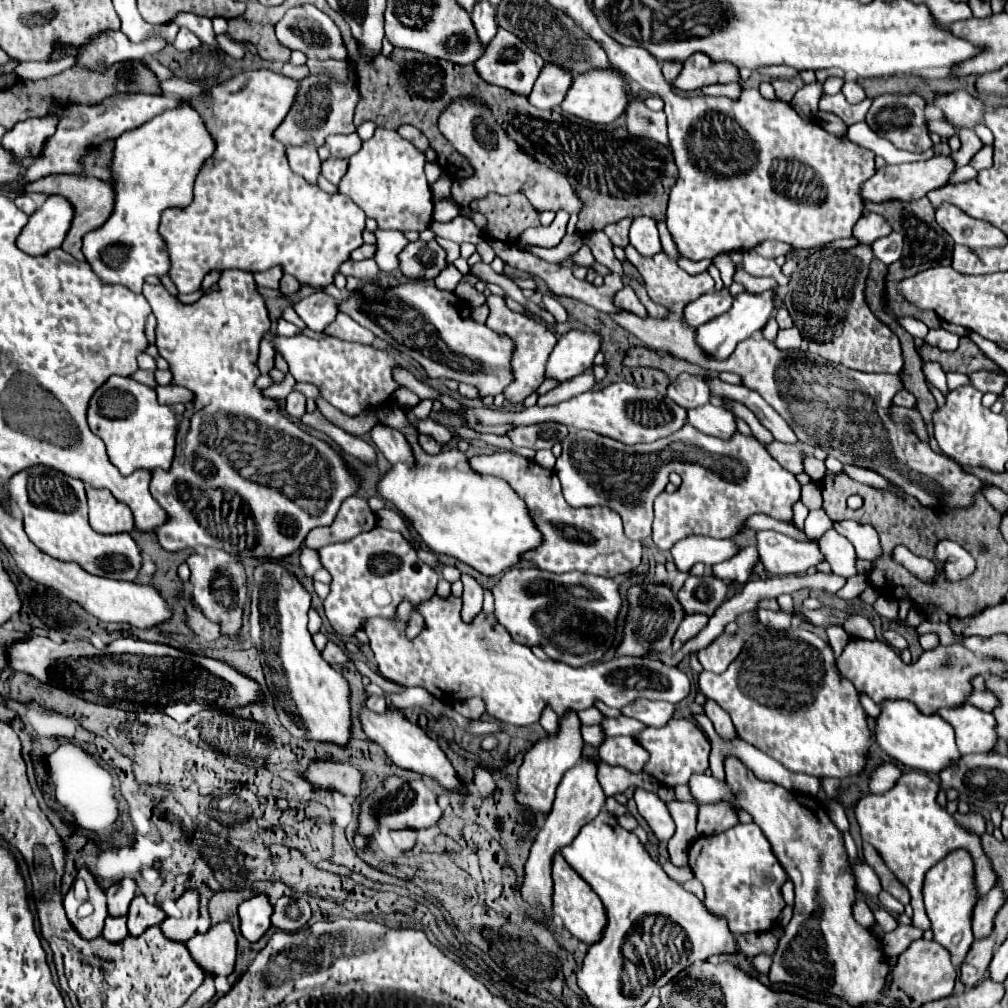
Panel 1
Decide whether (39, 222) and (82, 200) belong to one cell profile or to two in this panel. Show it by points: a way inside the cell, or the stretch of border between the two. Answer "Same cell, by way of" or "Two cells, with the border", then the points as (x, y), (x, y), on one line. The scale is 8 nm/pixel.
Two cells, with the border (48, 196), (64, 196), (73, 205), (75, 211), (71, 229), (68, 231), (61, 248)

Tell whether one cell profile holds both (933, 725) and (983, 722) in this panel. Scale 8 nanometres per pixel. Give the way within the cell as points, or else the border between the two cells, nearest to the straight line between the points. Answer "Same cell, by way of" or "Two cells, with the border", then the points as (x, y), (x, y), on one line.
Two cells, with the border (937, 713), (940, 717), (942, 717), (942, 719), (945, 719), (954, 728), (955, 742), (958, 751), (961, 753), (961, 755)

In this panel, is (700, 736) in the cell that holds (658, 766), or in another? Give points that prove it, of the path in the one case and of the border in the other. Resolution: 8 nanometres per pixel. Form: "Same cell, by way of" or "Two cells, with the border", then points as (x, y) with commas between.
Same cell, by way of (670, 745), (678, 752)

